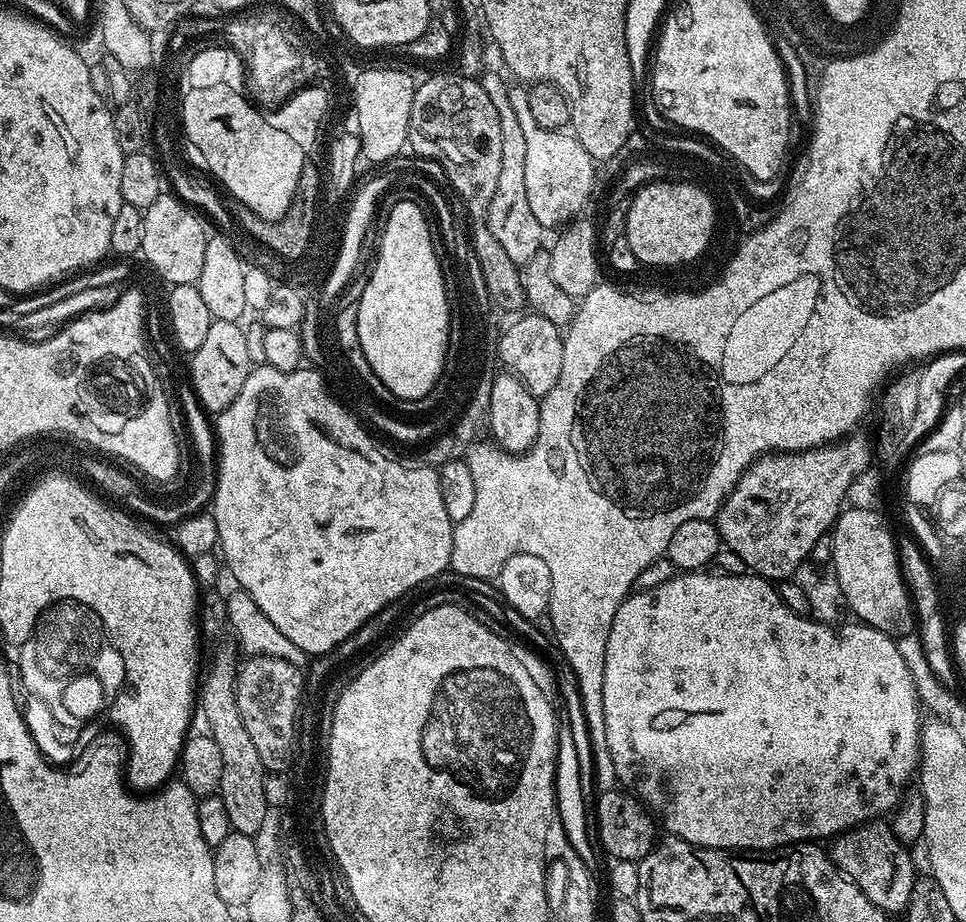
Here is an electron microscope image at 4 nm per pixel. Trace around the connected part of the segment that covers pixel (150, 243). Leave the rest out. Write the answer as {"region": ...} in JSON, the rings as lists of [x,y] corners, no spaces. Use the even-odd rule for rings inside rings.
{"region":[[[175,194],[162,195],[154,206],[143,209],[142,246],[140,252],[148,264],[165,280],[165,285],[196,284],[202,274],[209,229],[204,229],[205,217]]]}

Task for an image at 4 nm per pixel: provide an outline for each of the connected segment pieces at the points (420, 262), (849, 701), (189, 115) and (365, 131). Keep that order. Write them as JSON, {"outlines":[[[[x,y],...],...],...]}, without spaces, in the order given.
{"outlines":[[[[411,198],[400,200],[388,212],[384,220],[384,233],[380,236],[380,249],[376,252],[376,265],[371,265],[372,284],[364,292],[364,304],[360,307],[360,340],[364,340],[362,354],[366,356],[370,368],[383,382],[387,391],[396,396],[397,401],[420,400],[422,390],[432,380],[432,368],[440,362],[440,276],[434,274],[434,261],[428,245],[423,216],[414,207]]],[[[697,570],[677,574],[662,582],[662,586],[654,586],[654,590],[633,591],[618,606],[618,614],[614,614],[614,622],[610,626],[610,638],[606,638],[606,682],[602,682],[602,706],[606,706],[606,746],[610,750],[610,758],[614,762],[617,781],[625,789],[631,790],[655,815],[665,833],[671,834],[677,840],[685,840],[703,848],[723,848],[725,850],[771,850],[782,848],[789,844],[805,842],[824,842],[835,838],[857,824],[867,824],[877,818],[884,818],[896,808],[904,796],[907,785],[913,783],[920,767],[920,733],[922,719],[921,693],[915,686],[911,670],[907,668],[902,655],[898,652],[895,639],[882,630],[871,628],[863,622],[844,624],[835,632],[831,623],[821,623],[811,615],[795,613],[780,597],[779,591],[762,576],[749,574],[746,576],[722,576],[708,570]]],[[[194,86],[186,94],[185,117],[189,145],[196,156],[204,161],[207,171],[224,183],[223,191],[229,197],[244,203],[266,222],[286,215],[301,180],[296,172],[296,150],[288,148],[288,140],[280,140],[280,132],[264,132],[263,120],[256,120],[256,110],[249,97],[236,96],[225,88]]],[[[395,71],[368,72],[368,76],[360,79],[360,128],[364,148],[368,148],[368,156],[378,161],[380,166],[387,165],[400,151],[405,151],[408,142],[408,127],[410,126],[410,106],[414,102],[417,81],[409,76],[400,76]]]]}

